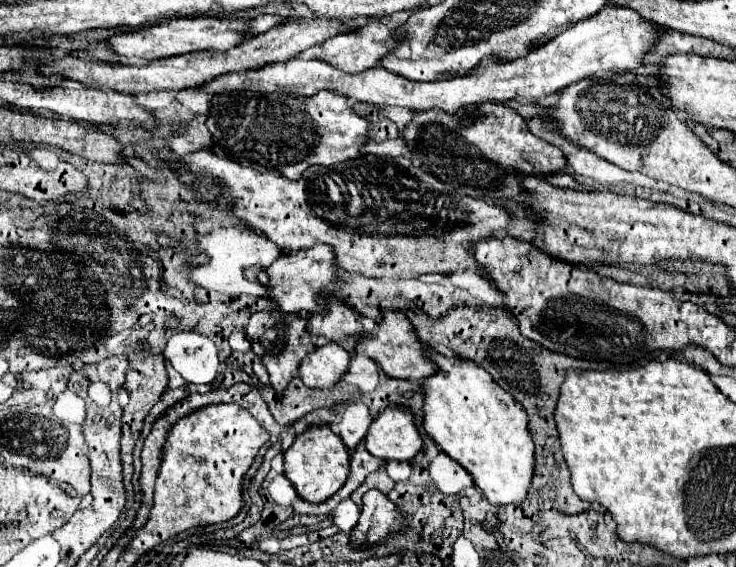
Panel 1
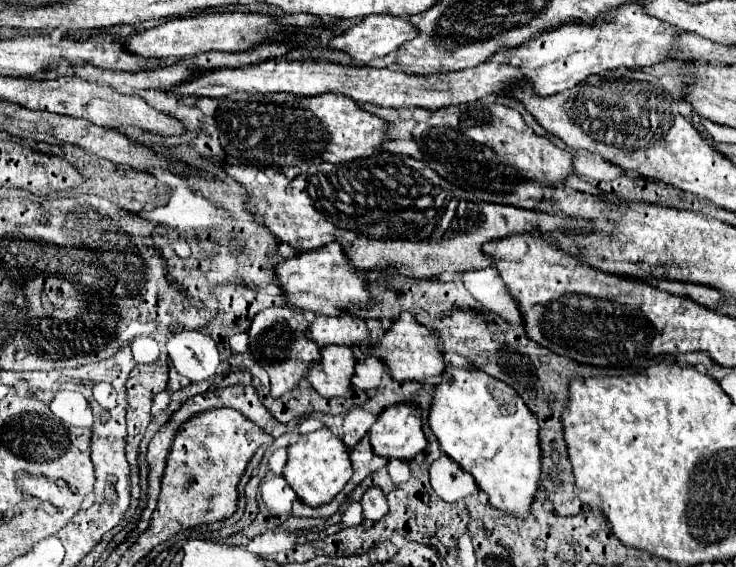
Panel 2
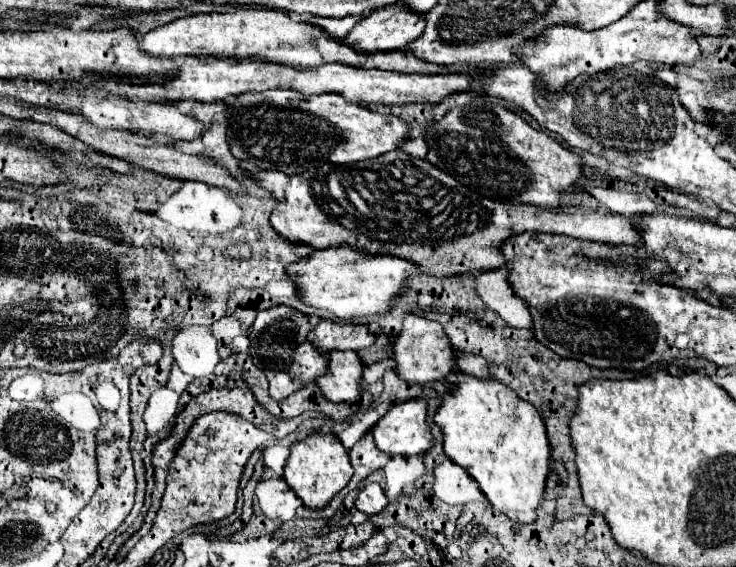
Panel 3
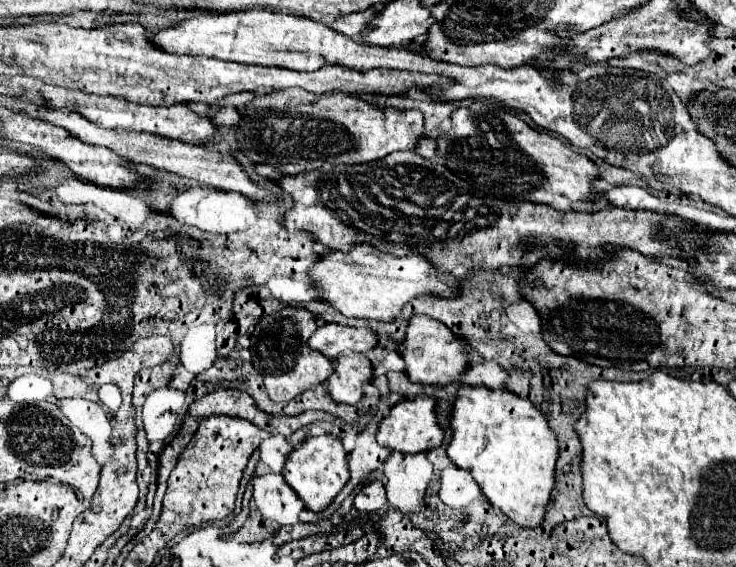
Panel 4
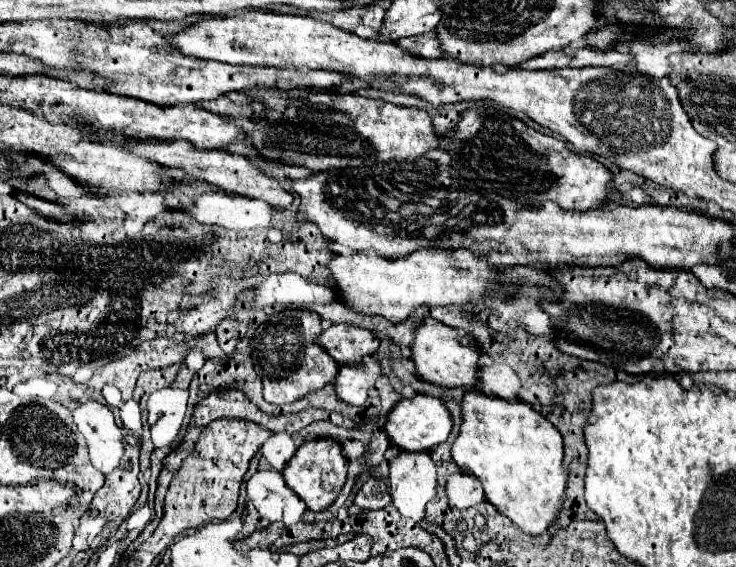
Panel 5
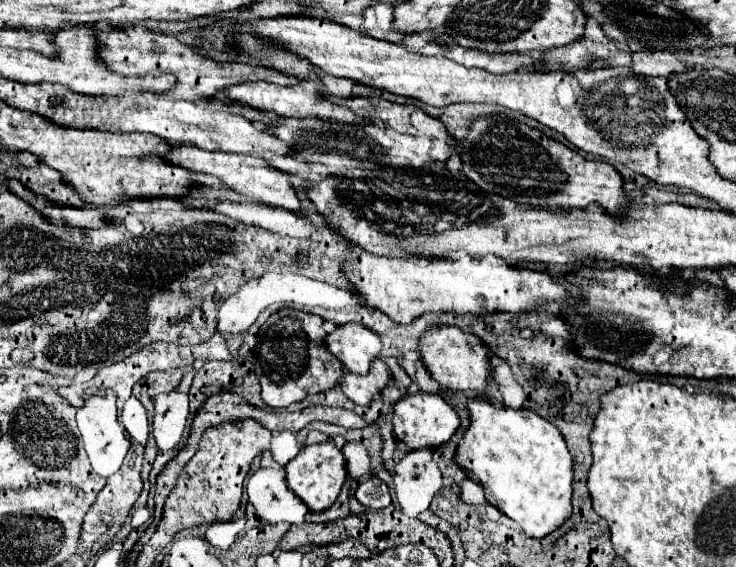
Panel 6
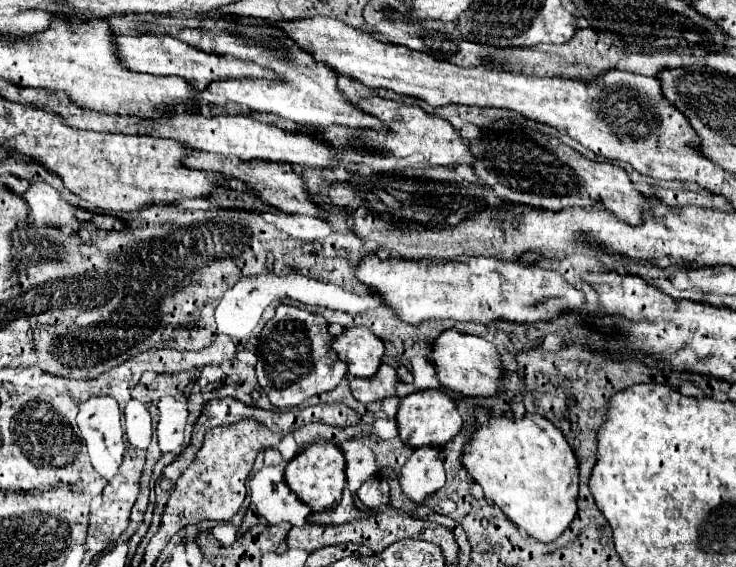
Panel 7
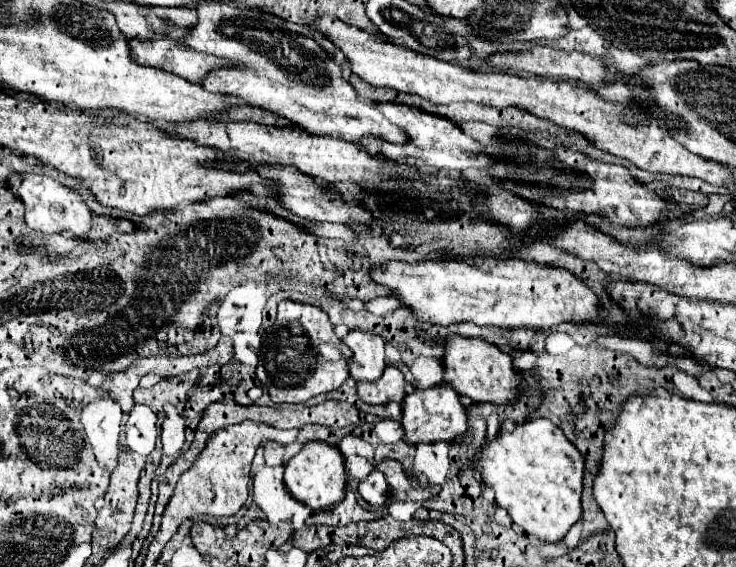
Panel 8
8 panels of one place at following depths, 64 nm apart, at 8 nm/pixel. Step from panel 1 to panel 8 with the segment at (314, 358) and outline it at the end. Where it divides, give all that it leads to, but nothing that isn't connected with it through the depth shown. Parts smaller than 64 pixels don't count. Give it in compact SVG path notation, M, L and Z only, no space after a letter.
M386 366L384 374L376 382L356 382L356 392L360 400L368 404L402 402L404 398L404 376L396 366Z

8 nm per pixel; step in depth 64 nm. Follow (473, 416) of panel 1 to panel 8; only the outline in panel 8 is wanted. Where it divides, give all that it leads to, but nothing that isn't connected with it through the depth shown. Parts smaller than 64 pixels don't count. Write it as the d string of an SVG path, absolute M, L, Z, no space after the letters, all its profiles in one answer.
M530 418L524 424L516 424L514 432L504 428L492 440L486 440L478 452L478 458L472 462L472 468L480 472L482 484L492 488L496 494L496 504L502 506L514 524L524 528L526 534L532 534L544 542L558 542L566 532L580 520L582 506L582 478L584 478L584 460L564 432L546 418Z

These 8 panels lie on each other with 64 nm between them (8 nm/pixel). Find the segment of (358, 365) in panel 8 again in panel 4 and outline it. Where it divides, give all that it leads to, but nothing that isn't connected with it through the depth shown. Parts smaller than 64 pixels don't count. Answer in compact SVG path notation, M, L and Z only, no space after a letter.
M324 324L320 326L308 340L312 348L334 360L344 350L368 352L378 344L376 334L370 328L354 328L340 324Z

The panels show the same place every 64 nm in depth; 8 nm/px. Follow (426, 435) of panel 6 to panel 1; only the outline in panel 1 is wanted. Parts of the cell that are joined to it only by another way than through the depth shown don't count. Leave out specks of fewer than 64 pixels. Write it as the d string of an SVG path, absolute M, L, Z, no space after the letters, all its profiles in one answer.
M388 406L368 428L366 450L380 460L412 462L422 450L422 438L414 426L414 416L402 406Z

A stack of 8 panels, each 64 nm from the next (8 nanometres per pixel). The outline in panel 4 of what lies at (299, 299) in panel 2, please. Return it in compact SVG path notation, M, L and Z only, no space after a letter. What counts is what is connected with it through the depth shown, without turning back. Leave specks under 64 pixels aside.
M370 244L352 246L348 252L330 250L320 256L308 274L314 282L314 288L320 292L318 300L326 302L348 318L392 322L396 316L400 316L402 304L414 300L416 296L428 296L434 292L438 296L452 298L458 292L456 288L440 282L438 272L428 260L424 260L424 256L392 256Z

